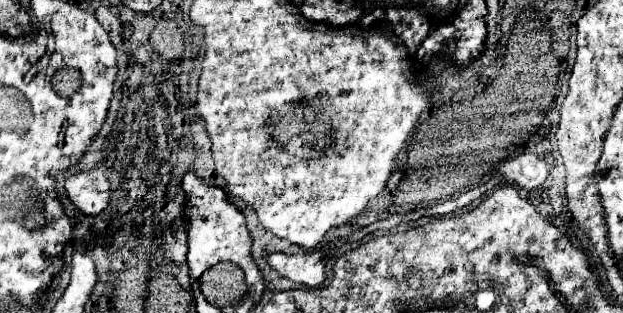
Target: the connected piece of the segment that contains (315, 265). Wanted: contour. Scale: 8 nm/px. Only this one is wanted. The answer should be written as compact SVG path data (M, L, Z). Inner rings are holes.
M321 250L301 254L271 254L269 266L291 282L317 288L325 280L325 254Z

